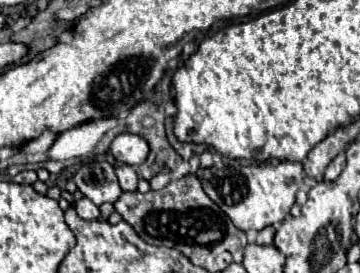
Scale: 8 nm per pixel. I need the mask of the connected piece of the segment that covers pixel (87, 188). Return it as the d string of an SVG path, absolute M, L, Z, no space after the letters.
M106 160L82 166L74 174L74 182L76 182L78 190L86 198L90 198L96 206L100 206L104 202L116 202L122 194L116 172L114 172L112 164L108 164Z

